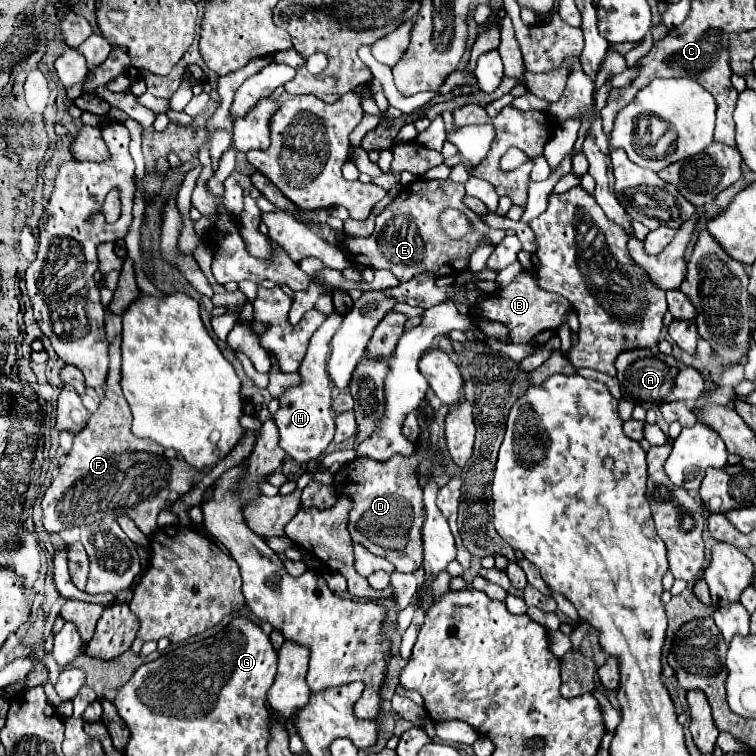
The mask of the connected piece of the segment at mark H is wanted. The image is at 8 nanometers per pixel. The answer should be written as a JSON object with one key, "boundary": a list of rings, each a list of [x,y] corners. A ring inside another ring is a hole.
{"boundary":[[[333,312],[327,316],[327,320],[319,326],[319,330],[313,334],[303,366],[299,368],[299,374],[303,378],[303,384],[297,388],[289,388],[283,396],[279,396],[279,410],[273,416],[277,428],[279,428],[279,446],[299,464],[307,464],[311,460],[319,460],[327,446],[333,442],[335,436],[335,418],[331,412],[331,382],[327,374],[327,356],[329,356],[329,342],[337,328],[341,326],[343,316]]]}

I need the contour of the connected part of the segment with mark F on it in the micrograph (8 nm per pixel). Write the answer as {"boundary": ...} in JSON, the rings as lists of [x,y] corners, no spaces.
{"boundary":[[[121,338],[111,342],[109,346],[109,376],[107,376],[107,388],[105,398],[101,400],[97,412],[91,414],[89,424],[75,436],[73,448],[65,458],[65,464],[59,466],[59,474],[53,478],[51,486],[47,488],[43,496],[43,526],[49,534],[61,532],[69,526],[81,526],[81,524],[93,524],[95,518],[117,518],[117,516],[129,516],[137,528],[151,536],[157,530],[157,516],[163,508],[173,504],[179,496],[187,494],[193,488],[193,478],[199,474],[193,466],[189,466],[183,458],[167,458],[163,446],[151,440],[141,440],[131,434],[131,410],[127,400],[123,398],[119,380],[119,368],[121,368]]]}

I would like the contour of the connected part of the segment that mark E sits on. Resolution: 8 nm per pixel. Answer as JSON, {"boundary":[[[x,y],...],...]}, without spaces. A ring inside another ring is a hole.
{"boundary":[[[415,180],[413,193],[401,190],[397,198],[377,216],[375,230],[371,236],[349,236],[343,230],[339,230],[337,232],[339,248],[357,266],[387,268],[401,282],[411,280],[415,274],[421,272],[433,272],[435,276],[459,274],[467,270],[469,256],[475,250],[481,236],[489,236],[493,244],[497,244],[505,236],[505,230],[493,230],[487,224],[483,224],[483,220],[463,204],[463,196],[465,196],[463,184],[455,184],[453,180]],[[449,208],[463,210],[473,228],[467,236],[459,240],[445,236],[439,222],[441,214]]]}

